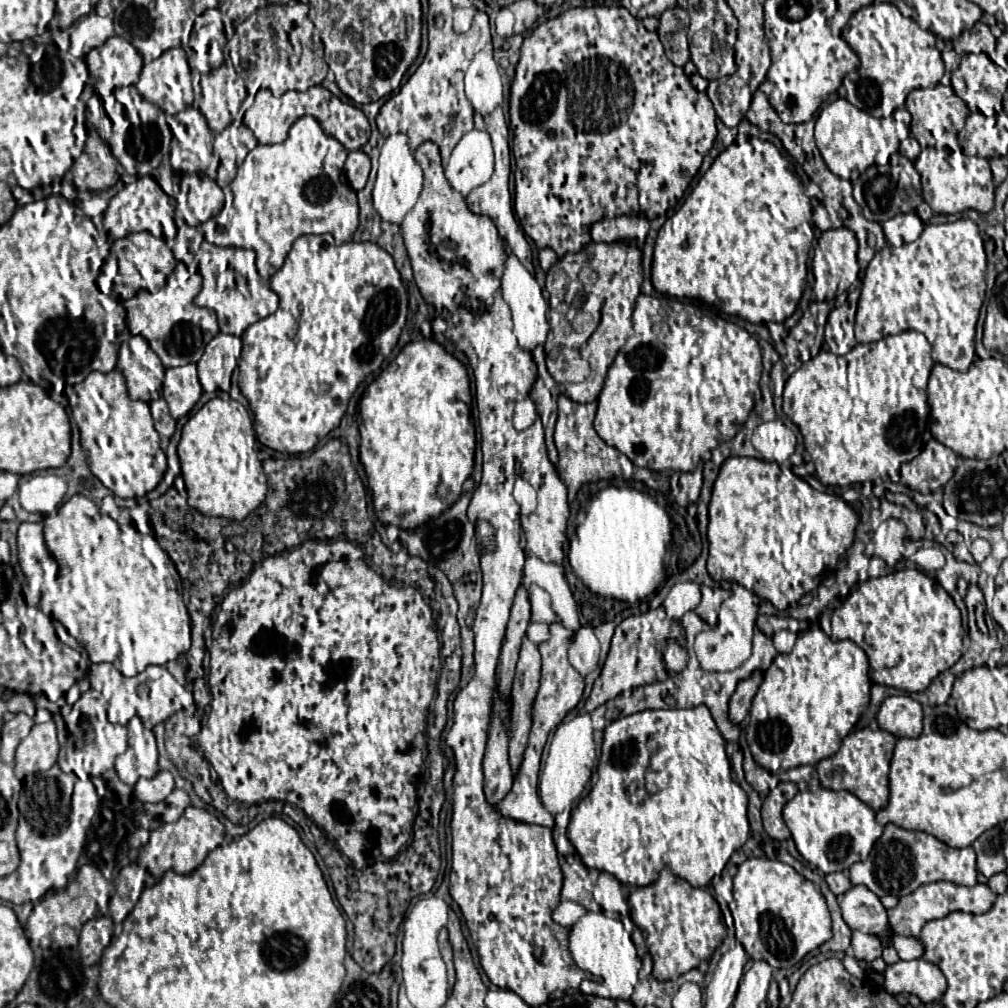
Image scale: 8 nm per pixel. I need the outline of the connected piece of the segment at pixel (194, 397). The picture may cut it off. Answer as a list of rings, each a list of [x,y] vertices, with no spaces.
[[[195,364],[165,370],[163,398],[169,404],[173,418],[181,418],[189,414],[189,410],[197,404],[201,394],[203,394],[203,388],[197,378]]]

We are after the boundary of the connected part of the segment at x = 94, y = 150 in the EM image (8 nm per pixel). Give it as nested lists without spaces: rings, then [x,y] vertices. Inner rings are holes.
[[[95,129],[88,131],[83,152],[74,161],[71,172],[74,185],[87,185],[89,190],[105,190],[119,180],[117,160]]]

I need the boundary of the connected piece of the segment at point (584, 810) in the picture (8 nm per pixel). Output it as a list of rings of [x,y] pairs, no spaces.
[[[709,708],[645,710],[611,722],[603,734],[597,784],[573,810],[567,836],[585,866],[609,872],[627,886],[653,884],[661,866],[669,866],[695,888],[707,886],[715,874],[721,874],[731,854],[749,838],[747,794],[731,778],[725,740]]]

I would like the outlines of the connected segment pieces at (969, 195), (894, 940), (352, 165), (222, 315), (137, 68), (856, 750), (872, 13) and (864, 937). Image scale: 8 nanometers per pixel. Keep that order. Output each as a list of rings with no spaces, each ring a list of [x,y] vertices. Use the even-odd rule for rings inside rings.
[[[965,128],[958,134],[958,141],[961,148],[959,152],[953,152],[951,158],[947,152],[937,150],[935,144],[933,146],[925,146],[919,154],[919,158],[915,160],[915,168],[921,174],[921,184],[923,184],[923,198],[925,202],[933,208],[935,214],[957,214],[963,210],[979,210],[979,212],[991,212],[993,208],[993,176],[991,176],[991,168],[989,162],[985,158],[990,159],[995,155],[997,146],[965,146]]]
[[[894,935],[889,938],[889,942],[896,949],[901,960],[909,961],[921,958],[924,953],[924,947],[917,938],[902,937]]]
[[[361,150],[349,152],[347,162],[345,162],[345,174],[347,174],[347,180],[349,180],[349,184],[351,184],[353,190],[359,192],[359,190],[365,188],[369,172],[371,172],[369,156],[365,152],[361,152]]]
[[[203,242],[201,251],[199,249],[195,254],[195,262],[198,265],[199,274],[203,276],[203,288],[195,298],[195,302],[197,306],[209,308],[217,314],[219,330],[223,334],[241,336],[251,324],[255,324],[261,318],[267,318],[279,307],[277,294],[270,289],[268,281],[257,274],[253,250],[221,248],[221,246]]]
[[[113,36],[105,44],[101,44],[97,50],[103,58],[103,64],[113,70],[115,86],[133,86],[139,82],[143,58],[131,42],[127,42],[125,38]]]
[[[863,728],[851,732],[831,758],[817,764],[821,786],[827,790],[849,790],[875,812],[883,810],[889,802],[889,760],[893,756],[895,742],[897,738],[885,730]]]
[[[875,2],[855,12],[843,28],[843,38],[861,60],[859,68],[843,80],[847,100],[875,118],[889,118],[905,104],[911,90],[937,86],[945,72],[941,52],[935,46],[937,36],[923,30],[913,18],[905,18],[889,2]]]
[[[859,930],[853,932],[851,948],[853,948],[853,956],[857,960],[863,960],[863,962],[873,962],[883,952],[883,946],[881,946],[877,936],[865,934],[865,932],[859,932]]]

